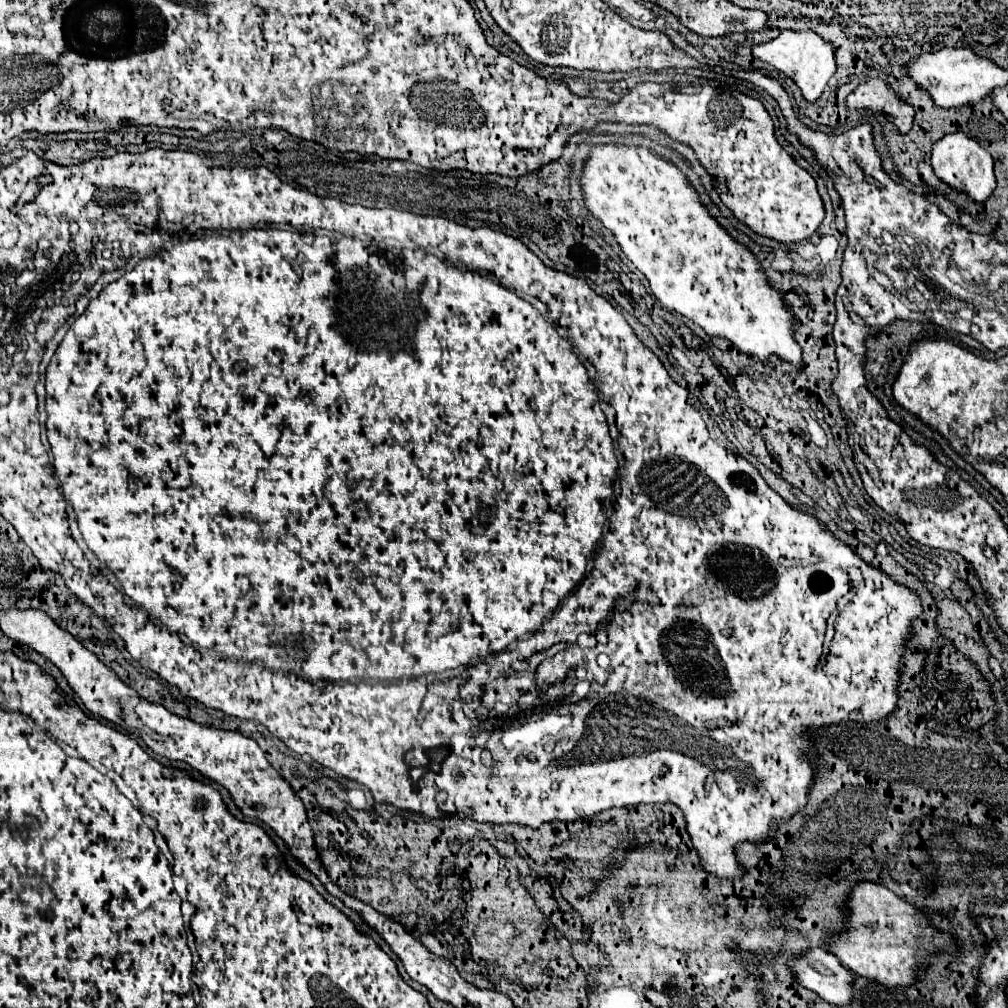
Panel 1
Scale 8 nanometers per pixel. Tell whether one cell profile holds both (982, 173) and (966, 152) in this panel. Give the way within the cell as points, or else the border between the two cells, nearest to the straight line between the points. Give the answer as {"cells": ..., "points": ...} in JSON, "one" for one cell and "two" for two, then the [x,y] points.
{"cells":"one","points":[[973,155]]}

